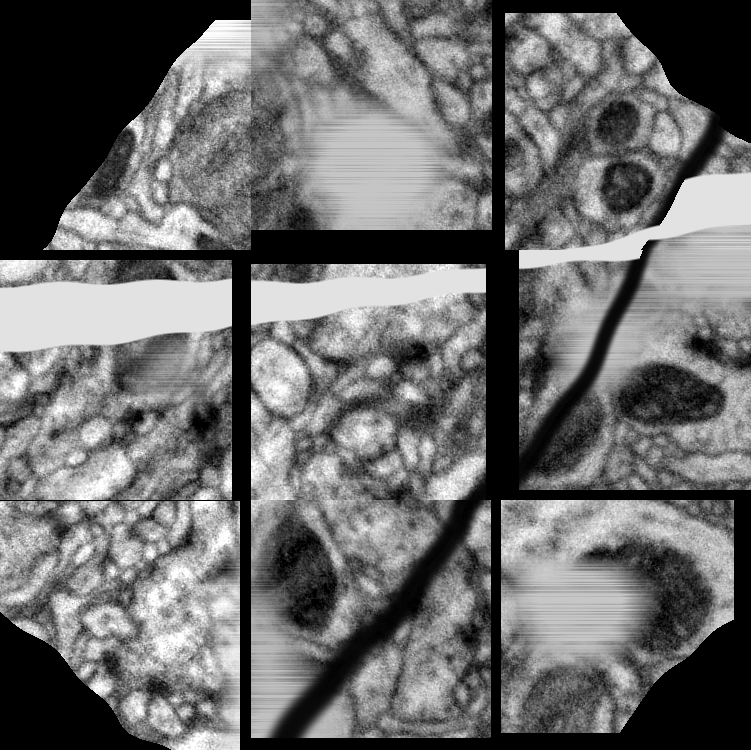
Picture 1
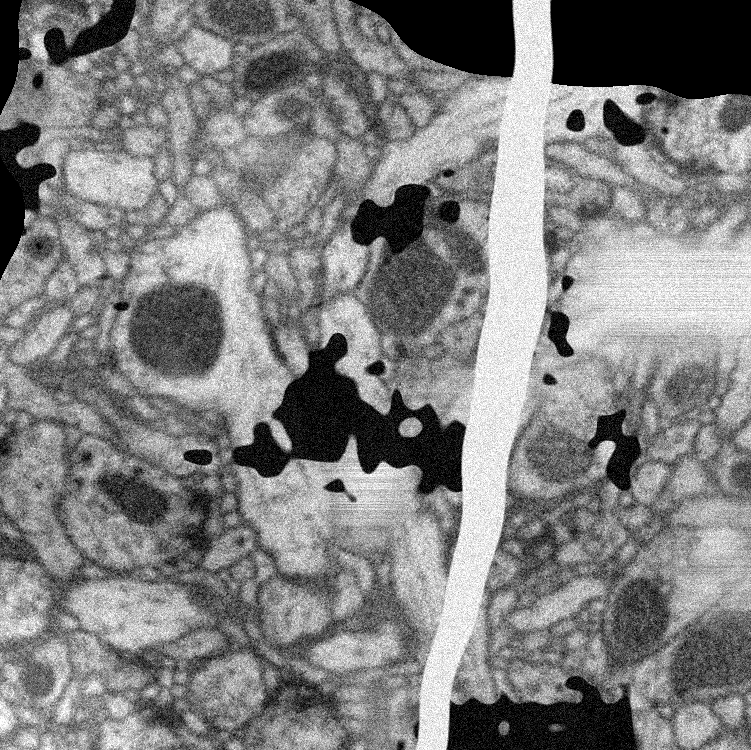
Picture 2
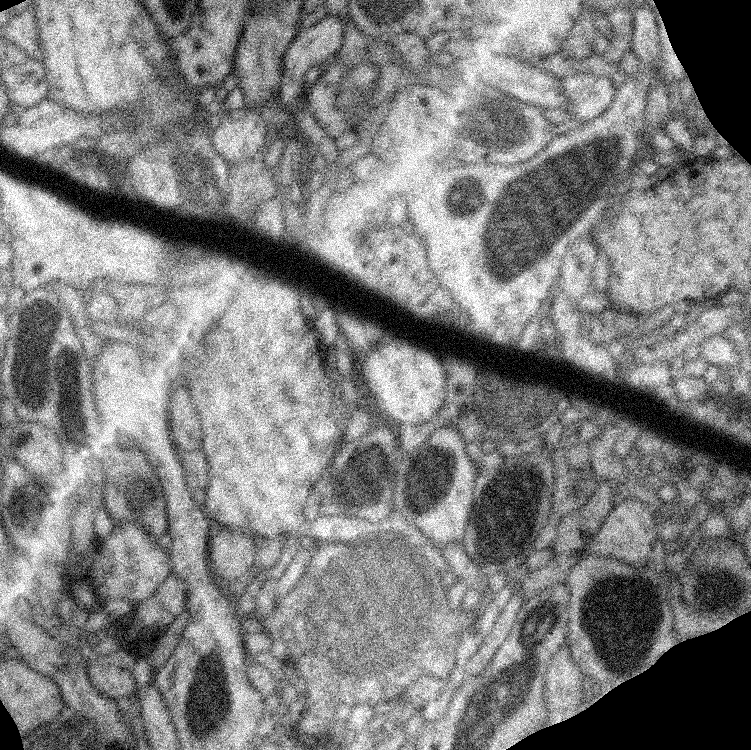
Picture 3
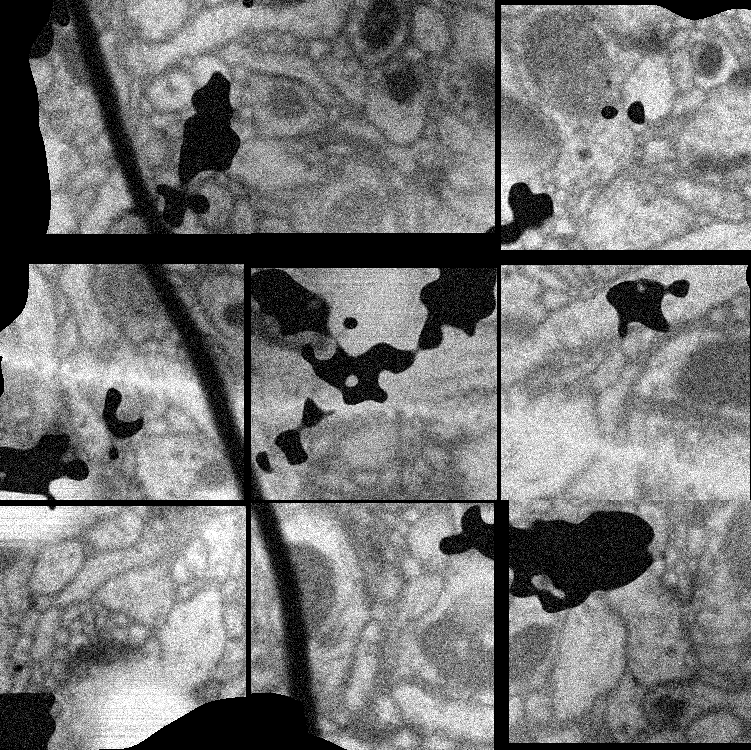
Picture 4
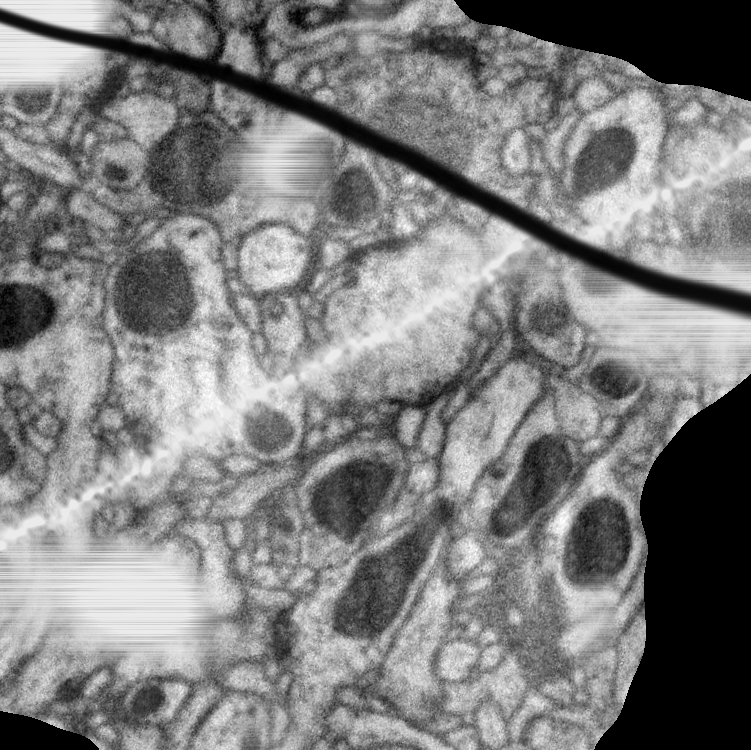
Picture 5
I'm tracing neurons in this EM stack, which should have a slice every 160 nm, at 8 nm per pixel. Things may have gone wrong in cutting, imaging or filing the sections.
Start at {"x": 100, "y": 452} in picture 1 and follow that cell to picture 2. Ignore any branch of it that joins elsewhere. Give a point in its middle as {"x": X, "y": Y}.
{"x": 119, "y": 180}

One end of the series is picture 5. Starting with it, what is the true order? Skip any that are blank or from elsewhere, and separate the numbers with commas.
5, 3, 1, 4, 2

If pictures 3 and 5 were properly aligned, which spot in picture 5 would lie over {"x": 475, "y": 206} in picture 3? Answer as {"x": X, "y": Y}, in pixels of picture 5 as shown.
{"x": 55, "y": 363}

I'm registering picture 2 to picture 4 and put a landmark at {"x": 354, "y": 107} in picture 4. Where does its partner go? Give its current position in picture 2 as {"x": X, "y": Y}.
{"x": 662, "y": 447}

